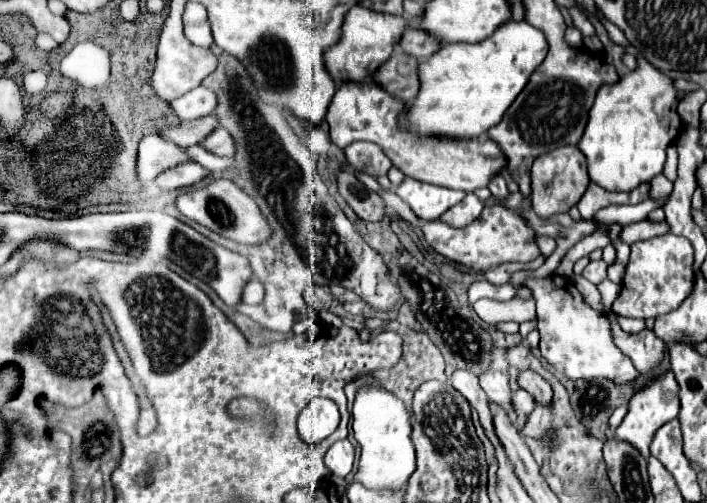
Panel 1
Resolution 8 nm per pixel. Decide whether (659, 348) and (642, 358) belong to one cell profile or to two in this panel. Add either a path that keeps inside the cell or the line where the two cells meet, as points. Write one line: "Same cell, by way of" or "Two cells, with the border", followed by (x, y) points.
Same cell, by way of (651, 356)

